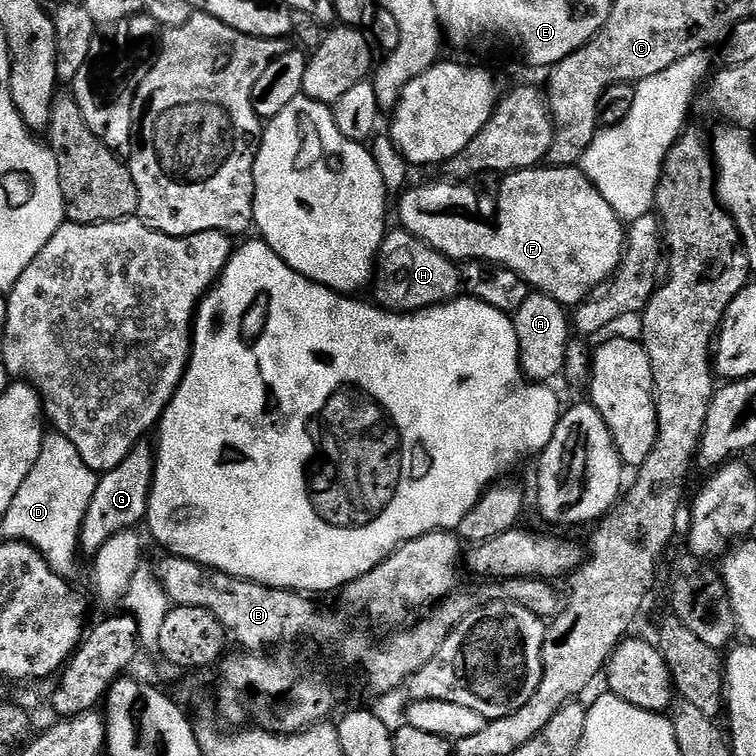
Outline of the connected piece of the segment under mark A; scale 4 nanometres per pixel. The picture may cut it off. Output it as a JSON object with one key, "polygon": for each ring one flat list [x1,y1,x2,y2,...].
{"polygon":[[532,290,526,302,518,306,514,323,520,347,520,368,525,376,537,384,548,384,555,376,559,377,566,362,566,350,570,343,568,335,574,332,569,309,546,293]]}

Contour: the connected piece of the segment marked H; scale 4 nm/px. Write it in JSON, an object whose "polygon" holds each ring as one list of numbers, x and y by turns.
{"polygon":[[393,228,393,232,391,229,385,235,380,255,376,257,374,289,376,288,375,299,379,307,386,308,389,312,417,312,436,304,445,304,447,300,454,300,461,295,462,285,457,261,443,256,404,228]]}

